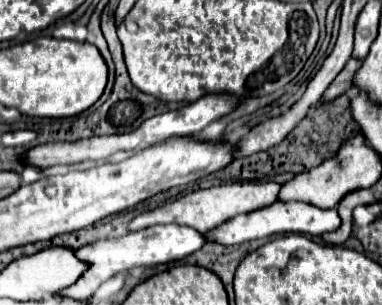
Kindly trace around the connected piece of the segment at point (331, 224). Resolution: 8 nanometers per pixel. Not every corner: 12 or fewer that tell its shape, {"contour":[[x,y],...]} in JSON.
{"contour":[[304,202],[230,218],[204,234],[238,246],[278,234],[324,234],[340,226],[336,210]]}

